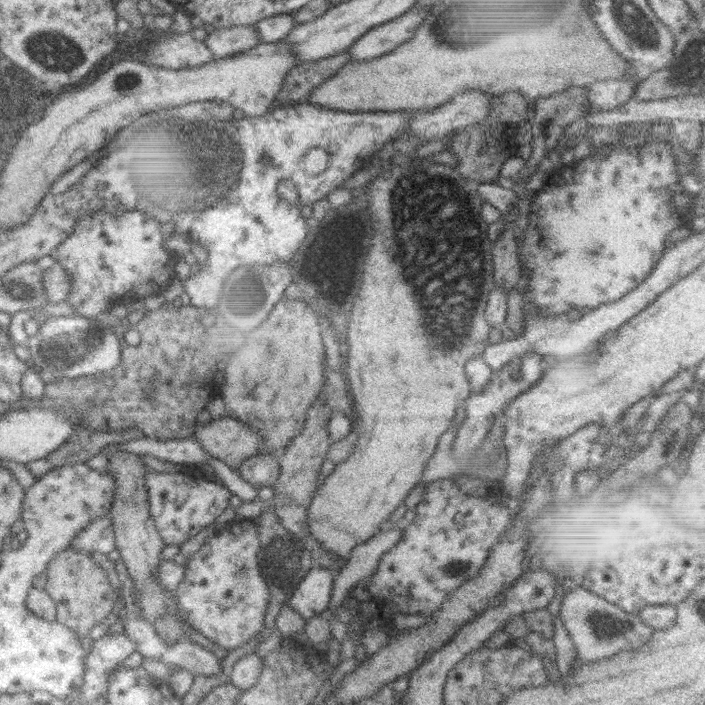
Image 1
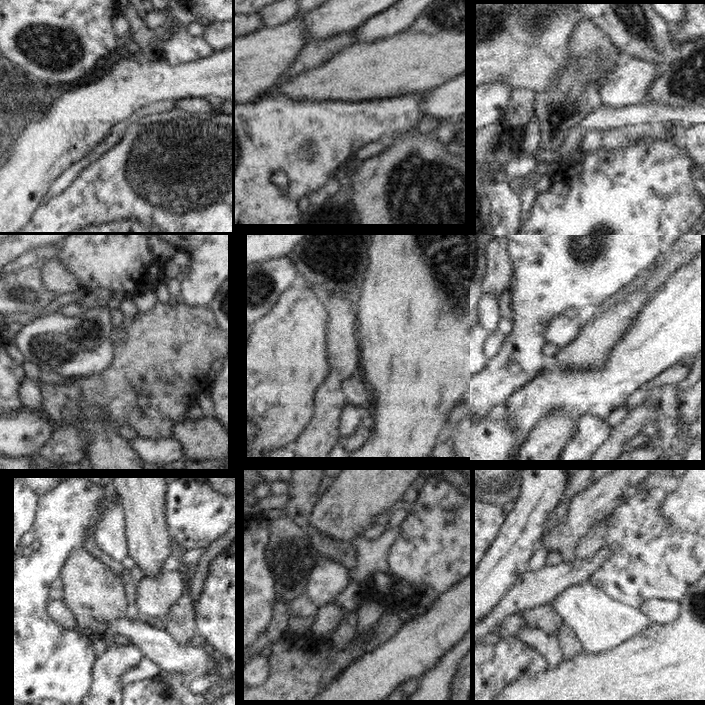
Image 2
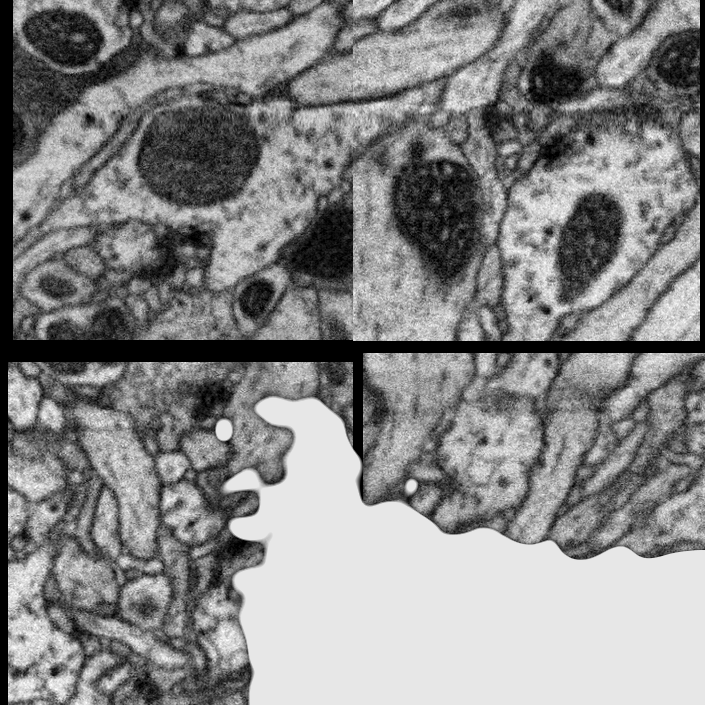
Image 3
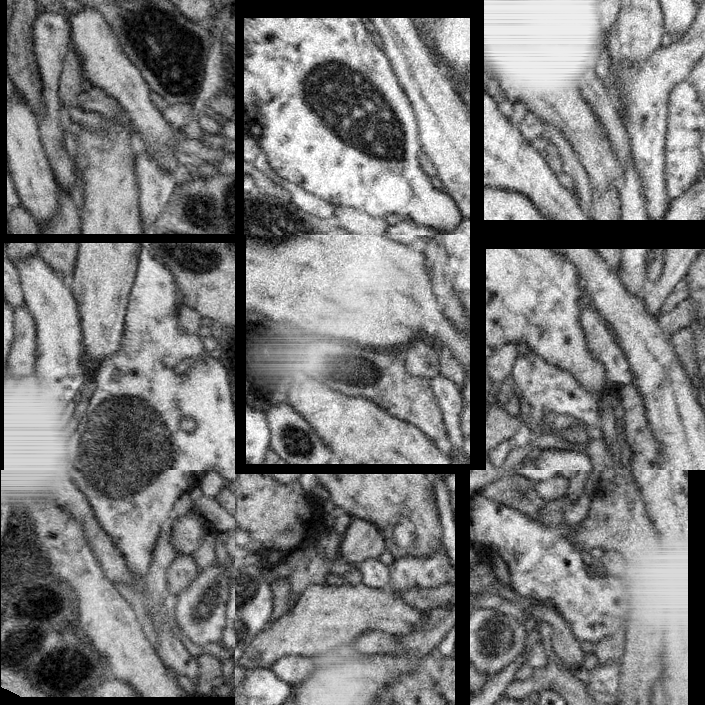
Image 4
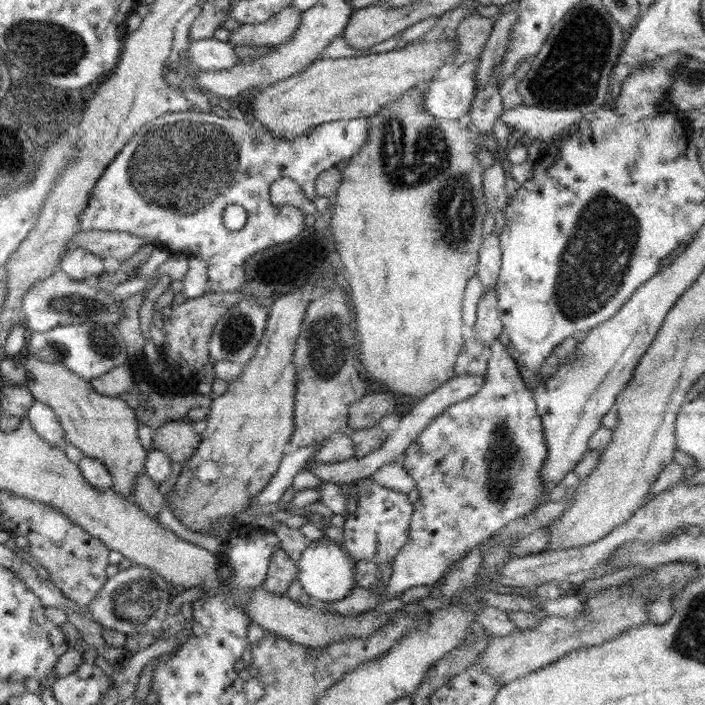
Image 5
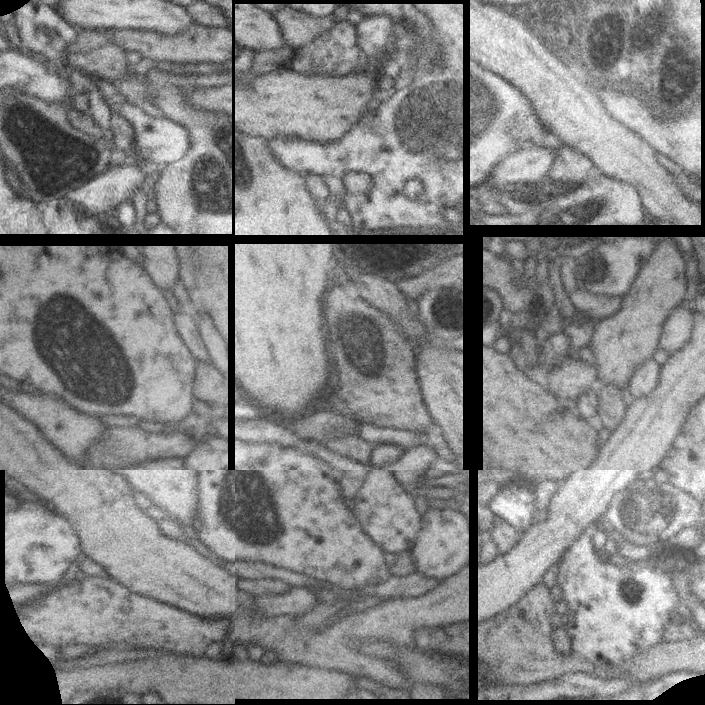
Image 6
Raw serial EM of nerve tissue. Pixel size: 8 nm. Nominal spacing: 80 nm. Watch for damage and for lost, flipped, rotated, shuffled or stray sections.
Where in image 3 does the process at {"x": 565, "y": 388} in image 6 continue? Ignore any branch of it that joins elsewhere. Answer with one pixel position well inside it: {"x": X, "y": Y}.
{"x": 206, "y": 449}

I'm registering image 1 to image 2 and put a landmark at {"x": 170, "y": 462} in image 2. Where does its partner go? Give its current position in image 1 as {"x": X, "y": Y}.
{"x": 178, "y": 463}

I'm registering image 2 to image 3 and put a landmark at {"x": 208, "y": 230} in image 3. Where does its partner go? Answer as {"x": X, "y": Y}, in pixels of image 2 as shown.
{"x": 188, "y": 242}

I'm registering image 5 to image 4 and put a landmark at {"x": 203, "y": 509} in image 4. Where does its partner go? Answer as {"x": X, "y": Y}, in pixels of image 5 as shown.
{"x": 146, "y": 267}

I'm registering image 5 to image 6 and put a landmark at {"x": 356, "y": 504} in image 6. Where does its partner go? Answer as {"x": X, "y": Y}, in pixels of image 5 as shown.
{"x": 399, "y": 504}

